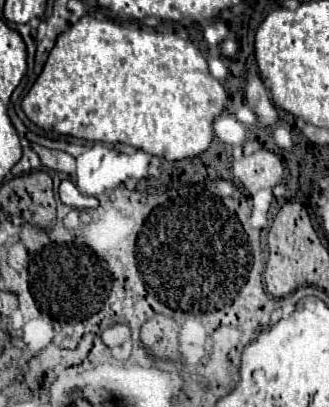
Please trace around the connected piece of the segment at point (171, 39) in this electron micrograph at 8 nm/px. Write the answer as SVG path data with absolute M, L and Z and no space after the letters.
M82 16L58 34L42 74L22 100L24 114L40 128L92 142L124 142L166 160L184 160L202 154L212 138L214 120L222 114L226 90L208 72L202 52L172 30L160 34L154 28L133 23L121 25L108 18Z

